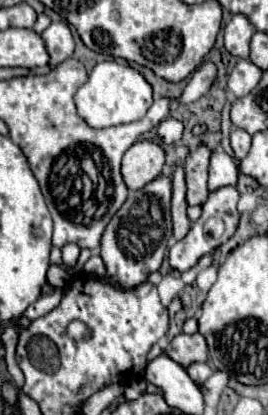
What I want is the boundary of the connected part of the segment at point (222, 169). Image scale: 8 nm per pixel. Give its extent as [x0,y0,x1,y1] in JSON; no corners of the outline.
[208,152,238,192]

